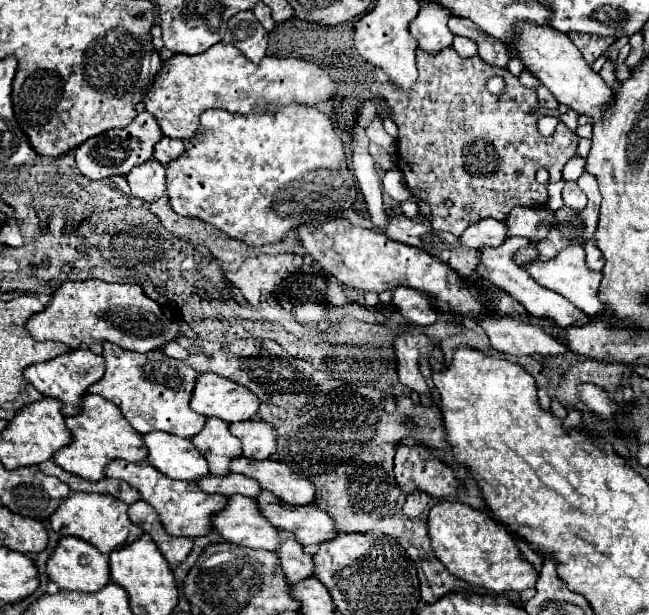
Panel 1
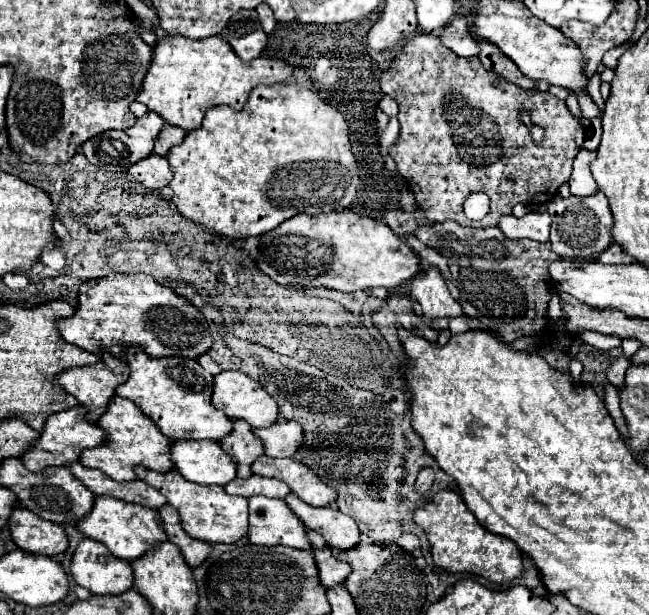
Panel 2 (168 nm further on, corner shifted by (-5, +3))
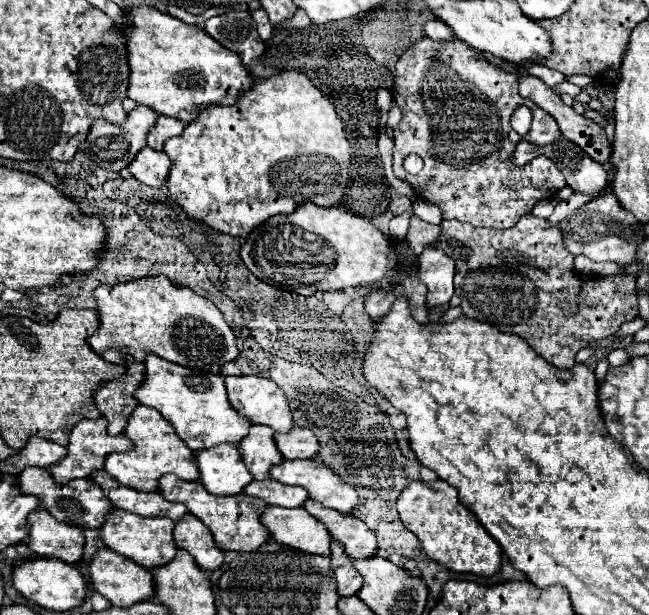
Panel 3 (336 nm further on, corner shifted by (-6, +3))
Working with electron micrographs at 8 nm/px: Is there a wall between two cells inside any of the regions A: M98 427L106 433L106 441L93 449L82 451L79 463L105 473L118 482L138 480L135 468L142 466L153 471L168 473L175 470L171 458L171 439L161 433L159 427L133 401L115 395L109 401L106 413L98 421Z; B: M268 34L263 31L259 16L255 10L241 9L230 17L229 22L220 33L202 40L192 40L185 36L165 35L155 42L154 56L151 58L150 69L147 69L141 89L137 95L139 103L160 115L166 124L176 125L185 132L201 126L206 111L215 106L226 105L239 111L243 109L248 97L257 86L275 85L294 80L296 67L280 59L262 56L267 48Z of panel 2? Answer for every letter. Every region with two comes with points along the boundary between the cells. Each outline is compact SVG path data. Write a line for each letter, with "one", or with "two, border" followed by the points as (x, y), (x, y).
A: one
B: two, border (217, 35), (241, 59), (248, 60), (259, 55), (261, 56)

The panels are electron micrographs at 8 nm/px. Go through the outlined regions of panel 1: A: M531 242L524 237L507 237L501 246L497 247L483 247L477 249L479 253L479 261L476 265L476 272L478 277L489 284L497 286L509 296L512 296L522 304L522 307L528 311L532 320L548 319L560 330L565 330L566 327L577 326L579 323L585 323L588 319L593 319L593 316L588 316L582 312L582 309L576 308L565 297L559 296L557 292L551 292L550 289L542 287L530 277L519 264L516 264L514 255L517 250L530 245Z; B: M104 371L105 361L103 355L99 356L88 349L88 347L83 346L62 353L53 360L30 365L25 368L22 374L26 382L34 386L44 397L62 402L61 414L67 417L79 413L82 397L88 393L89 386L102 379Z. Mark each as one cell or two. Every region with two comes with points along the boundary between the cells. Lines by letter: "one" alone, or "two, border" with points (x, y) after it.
A: one
B: one

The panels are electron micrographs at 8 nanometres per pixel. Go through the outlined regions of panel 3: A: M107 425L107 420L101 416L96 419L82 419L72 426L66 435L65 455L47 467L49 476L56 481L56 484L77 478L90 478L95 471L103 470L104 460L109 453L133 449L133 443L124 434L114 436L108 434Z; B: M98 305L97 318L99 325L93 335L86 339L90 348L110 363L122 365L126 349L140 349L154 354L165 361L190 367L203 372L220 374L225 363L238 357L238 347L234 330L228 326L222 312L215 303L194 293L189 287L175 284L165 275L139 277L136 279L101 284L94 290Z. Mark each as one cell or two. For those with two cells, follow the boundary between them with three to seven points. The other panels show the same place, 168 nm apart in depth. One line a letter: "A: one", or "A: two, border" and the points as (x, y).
A: one
B: one

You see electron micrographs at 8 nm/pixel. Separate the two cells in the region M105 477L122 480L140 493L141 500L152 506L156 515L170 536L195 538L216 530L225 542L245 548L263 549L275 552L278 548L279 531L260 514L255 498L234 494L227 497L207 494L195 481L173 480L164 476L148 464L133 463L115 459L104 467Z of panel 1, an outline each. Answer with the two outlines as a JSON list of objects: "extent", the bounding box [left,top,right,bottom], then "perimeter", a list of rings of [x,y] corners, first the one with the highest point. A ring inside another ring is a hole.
[{"extent":[104,459,227,538],"perimeter":[[[115,459],[104,467],[105,477],[122,480],[140,493],[141,500],[152,506],[156,515],[170,536],[195,538],[211,532],[211,517],[226,505],[227,496],[207,494],[195,481],[173,480],[164,476],[148,464],[148,462],[133,463]]]},{"extent":[211,494,280,552],"perimeter":[[[241,494],[227,497],[226,505],[212,515],[211,523],[229,544],[272,552],[280,544],[278,529],[260,514],[255,498]]]}]

